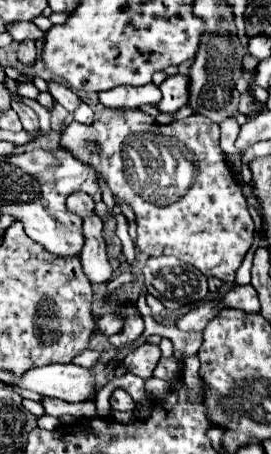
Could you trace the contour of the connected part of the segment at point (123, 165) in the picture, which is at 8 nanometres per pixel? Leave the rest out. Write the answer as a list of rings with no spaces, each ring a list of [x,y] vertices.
[[[107,109],[107,111],[103,111],[101,115],[95,117],[93,127],[85,127],[85,125],[73,121],[73,123],[65,129],[65,133],[61,135],[61,147],[67,149],[67,151],[73,151],[73,155],[79,157],[83,163],[93,165],[95,171],[99,171],[99,173],[105,177],[105,181],[107,181],[107,185],[111,187],[113,195],[115,195],[117,199],[123,199],[127,205],[131,205],[131,209],[133,209],[133,213],[135,213],[137,233],[139,233],[139,237],[137,237],[135,243],[139,245],[139,249],[141,249],[143,253],[147,253],[149,257],[173,255],[173,257],[177,257],[177,259],[181,259],[181,261],[185,261],[185,263],[195,265],[195,267],[197,267],[199,271],[203,271],[203,275],[207,275],[207,277],[219,277],[219,279],[225,281],[225,283],[229,283],[229,281],[233,283],[233,281],[235,281],[235,271],[239,269],[239,265],[241,265],[245,253],[251,249],[253,233],[255,233],[255,223],[253,223],[253,219],[251,219],[251,215],[249,215],[249,211],[247,211],[245,197],[243,197],[243,193],[241,193],[237,181],[233,179],[233,175],[231,175],[231,171],[229,171],[229,165],[225,165],[223,151],[221,151],[221,147],[219,147],[219,125],[217,125],[217,123],[213,123],[211,119],[205,119],[203,115],[197,115],[197,113],[195,113],[195,115],[191,115],[191,117],[187,117],[187,119],[183,119],[183,121],[173,121],[173,123],[169,123],[169,125],[157,125],[157,123],[153,121],[153,117],[149,117],[149,115],[141,113],[141,111],[131,111],[131,109],[129,109],[129,111],[123,113],[123,111],[117,111],[117,109]]]

